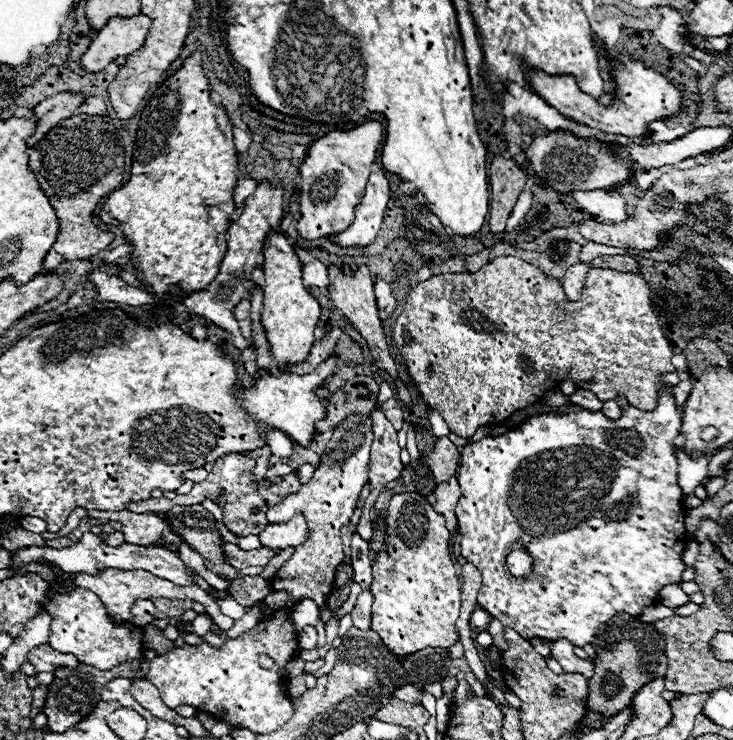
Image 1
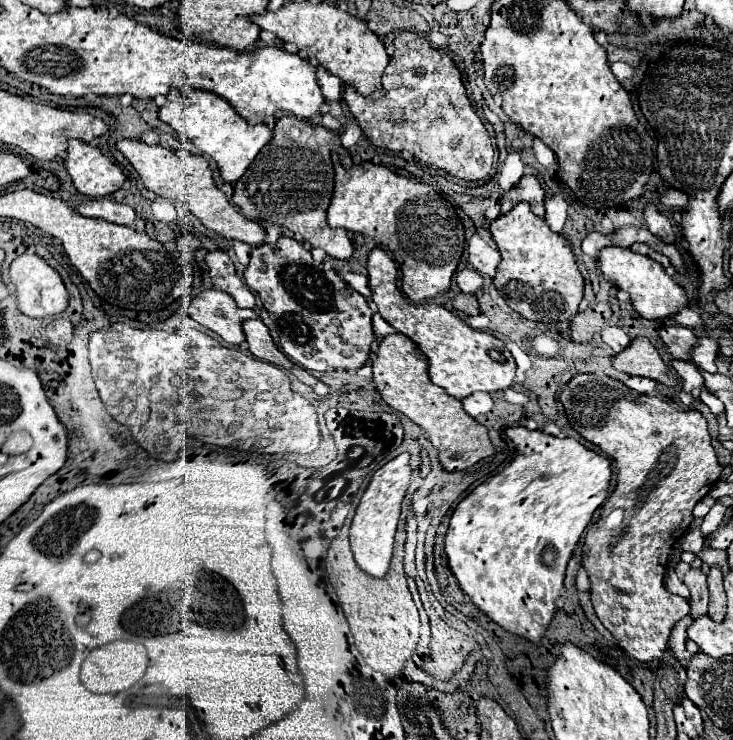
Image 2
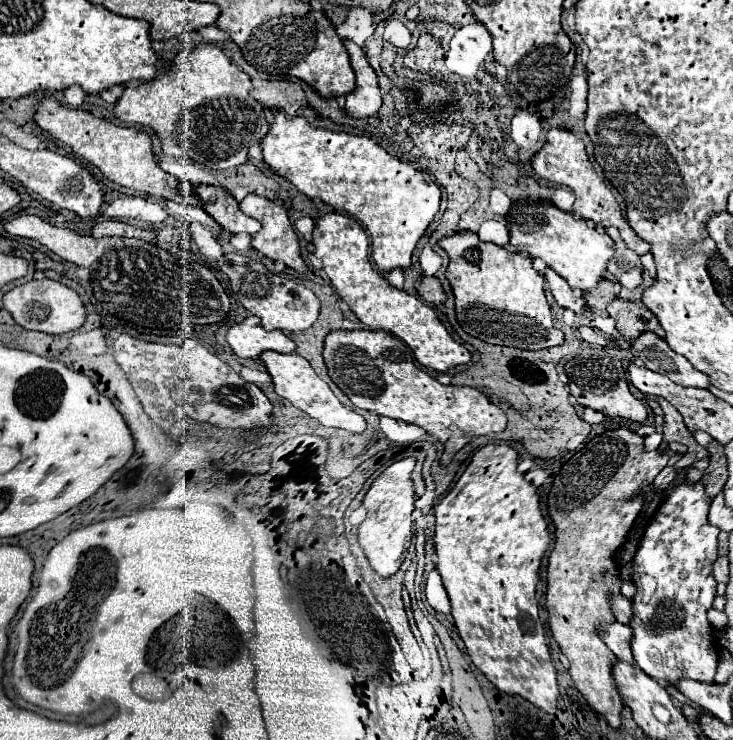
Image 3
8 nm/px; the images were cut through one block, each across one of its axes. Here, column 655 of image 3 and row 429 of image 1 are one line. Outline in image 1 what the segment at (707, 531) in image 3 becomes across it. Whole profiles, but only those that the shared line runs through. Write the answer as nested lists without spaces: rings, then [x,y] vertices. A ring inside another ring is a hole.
[[[670,372],[664,376],[664,382],[668,384],[668,390],[660,394],[658,408],[650,412],[642,412],[634,406],[624,406],[622,416],[618,420],[606,418],[602,412],[570,412],[570,414],[542,414],[526,420],[516,430],[496,436],[496,438],[482,438],[478,442],[472,442],[464,446],[462,460],[458,468],[458,484],[462,490],[462,496],[456,504],[456,518],[458,518],[458,532],[462,536],[460,540],[460,554],[466,558],[466,562],[474,564],[482,576],[482,588],[478,590],[478,606],[486,610],[492,618],[500,620],[504,626],[516,630],[524,638],[544,638],[544,640],[560,640],[566,638],[574,646],[586,646],[594,640],[596,630],[600,624],[608,622],[618,612],[626,612],[630,616],[638,616],[642,608],[652,606],[658,600],[658,592],[668,584],[678,584],[682,572],[686,566],[680,560],[682,550],[686,548],[686,528],[684,528],[684,510],[680,506],[680,498],[684,492],[678,486],[678,474],[676,474],[676,448],[674,438],[680,434],[682,414],[674,404],[672,386],[678,384],[678,372]],[[512,550],[526,550],[534,560],[534,570],[528,578],[516,578],[510,572],[500,572],[500,566],[506,568],[506,556]]]

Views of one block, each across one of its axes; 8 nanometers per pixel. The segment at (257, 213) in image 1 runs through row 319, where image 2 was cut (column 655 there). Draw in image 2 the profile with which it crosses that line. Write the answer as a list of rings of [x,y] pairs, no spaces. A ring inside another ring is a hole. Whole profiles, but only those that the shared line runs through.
[[[648,204],[646,210],[644,210],[644,220],[646,220],[646,226],[648,230],[658,236],[660,240],[672,244],[674,242],[674,232],[672,232],[672,222],[666,214],[662,214],[654,204]]]

